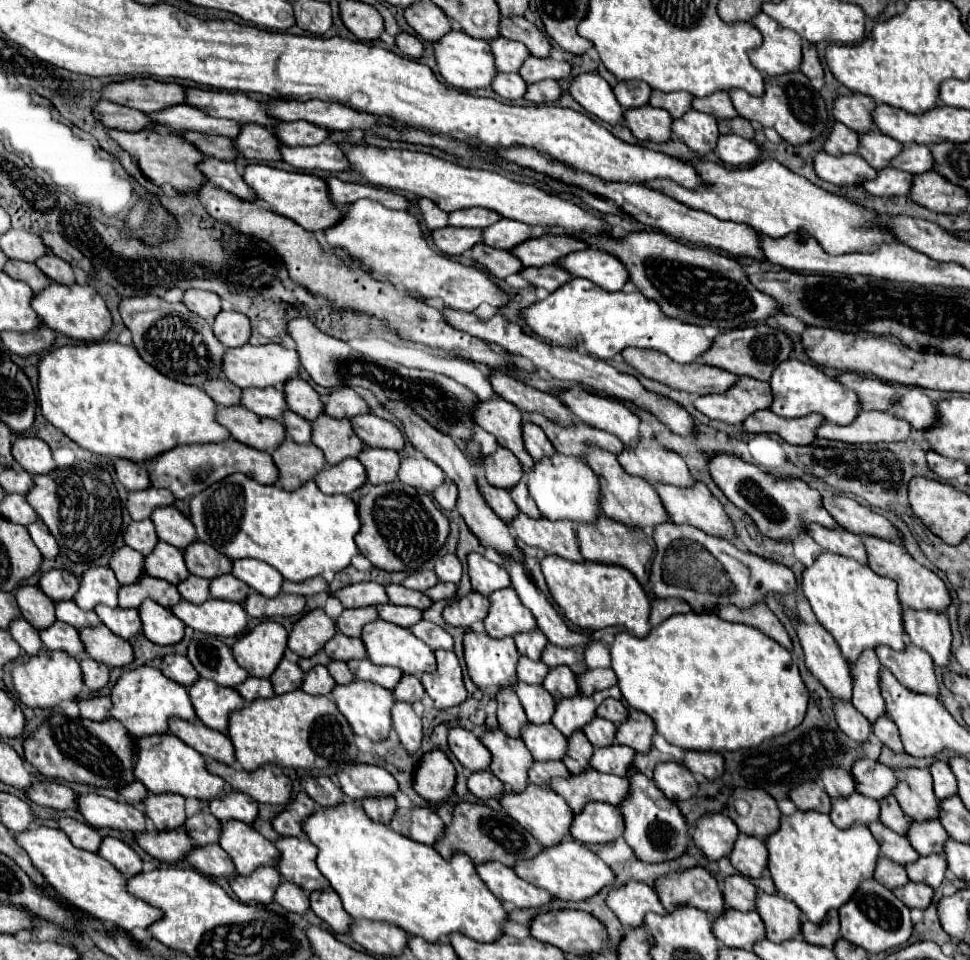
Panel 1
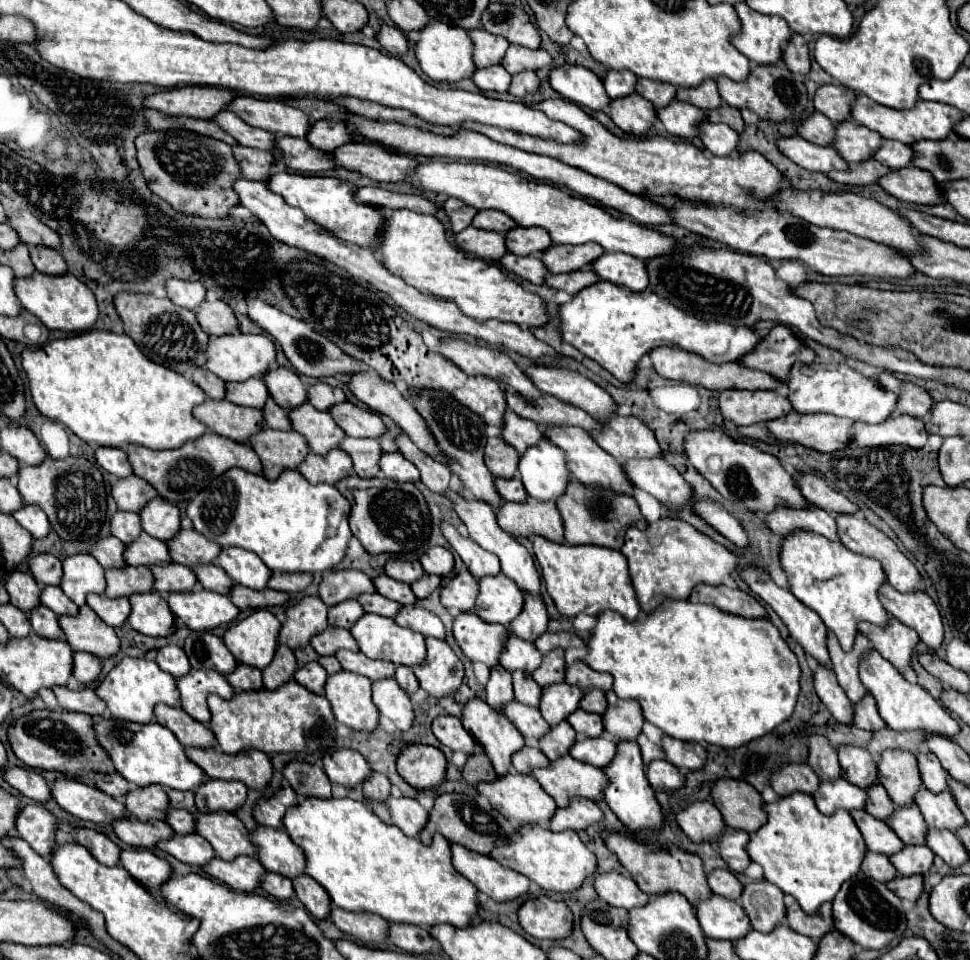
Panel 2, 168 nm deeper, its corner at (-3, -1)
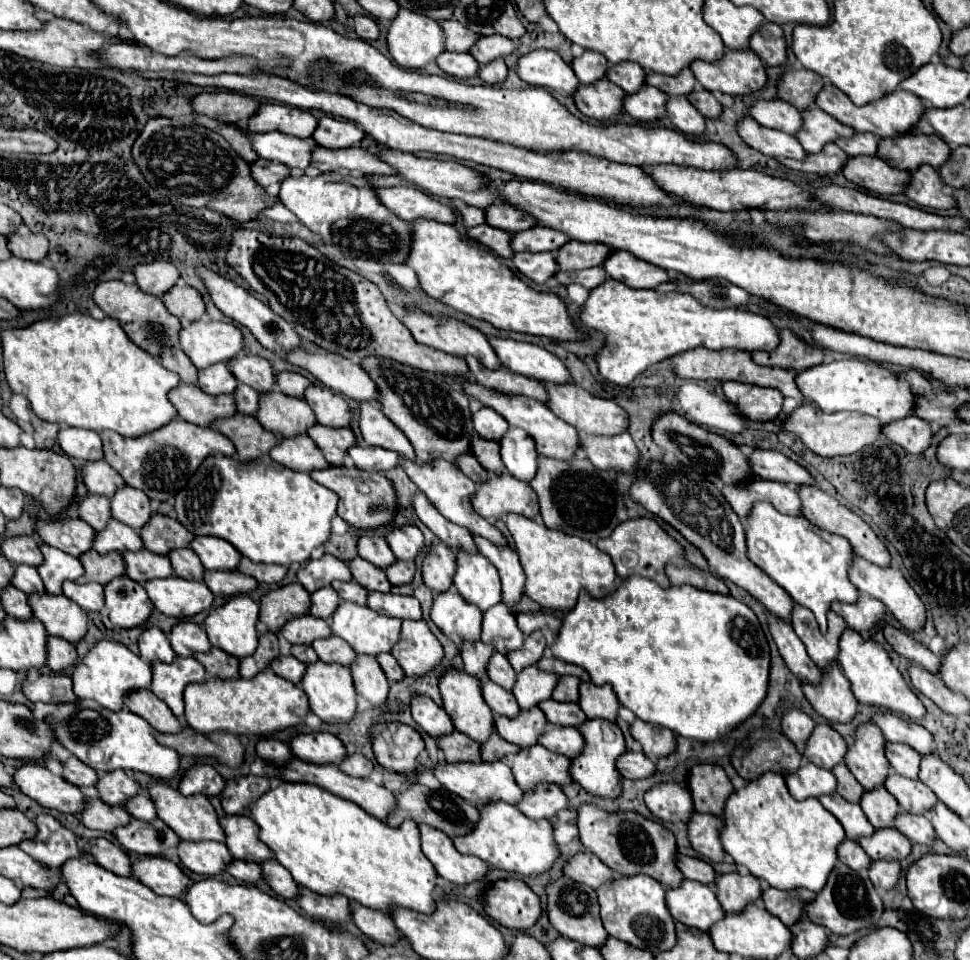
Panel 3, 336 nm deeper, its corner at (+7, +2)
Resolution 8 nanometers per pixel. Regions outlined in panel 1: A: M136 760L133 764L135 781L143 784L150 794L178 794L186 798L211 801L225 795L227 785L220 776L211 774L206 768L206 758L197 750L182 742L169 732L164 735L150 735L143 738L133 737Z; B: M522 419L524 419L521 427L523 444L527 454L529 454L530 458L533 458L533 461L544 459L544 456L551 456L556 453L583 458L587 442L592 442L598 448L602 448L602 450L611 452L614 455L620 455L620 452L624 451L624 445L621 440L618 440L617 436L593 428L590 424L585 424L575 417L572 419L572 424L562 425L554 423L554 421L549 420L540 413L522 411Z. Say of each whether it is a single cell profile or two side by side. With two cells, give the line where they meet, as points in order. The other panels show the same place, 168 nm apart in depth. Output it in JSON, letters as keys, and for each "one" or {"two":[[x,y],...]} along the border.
{"A":"one","B":{"two":[[524,421],[528,420],[536,423],[542,429],[556,452]]}}

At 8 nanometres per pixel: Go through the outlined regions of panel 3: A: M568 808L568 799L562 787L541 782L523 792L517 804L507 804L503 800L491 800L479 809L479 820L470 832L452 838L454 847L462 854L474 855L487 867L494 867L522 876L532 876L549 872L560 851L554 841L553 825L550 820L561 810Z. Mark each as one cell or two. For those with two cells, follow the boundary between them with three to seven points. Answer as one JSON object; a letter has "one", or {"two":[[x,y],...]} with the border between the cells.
{"A":{"two":[[515,804],[527,817],[533,819],[544,818],[549,821]]}}

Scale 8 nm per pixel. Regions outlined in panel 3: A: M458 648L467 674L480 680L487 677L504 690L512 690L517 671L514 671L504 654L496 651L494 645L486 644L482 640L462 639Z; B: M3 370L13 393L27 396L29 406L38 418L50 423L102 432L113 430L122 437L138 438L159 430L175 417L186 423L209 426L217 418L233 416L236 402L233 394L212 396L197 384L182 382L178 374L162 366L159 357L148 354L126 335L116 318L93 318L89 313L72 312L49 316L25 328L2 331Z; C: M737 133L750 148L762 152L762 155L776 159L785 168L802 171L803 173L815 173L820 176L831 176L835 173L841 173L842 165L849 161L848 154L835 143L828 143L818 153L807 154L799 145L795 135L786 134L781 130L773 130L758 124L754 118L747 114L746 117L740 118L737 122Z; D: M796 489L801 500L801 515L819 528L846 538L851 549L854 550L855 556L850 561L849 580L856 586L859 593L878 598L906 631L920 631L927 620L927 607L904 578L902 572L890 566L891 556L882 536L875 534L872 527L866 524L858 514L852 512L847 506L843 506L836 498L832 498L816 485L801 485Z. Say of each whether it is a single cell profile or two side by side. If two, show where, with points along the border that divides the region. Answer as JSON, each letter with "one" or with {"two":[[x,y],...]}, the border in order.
{"A":{"two":[[496,651],[486,660],[485,676]]},"B":{"two":[[181,381],[166,395],[178,416]]},"C":{"two":[[807,154],[802,159],[781,155],[775,158]]},"D":{"two":[[855,555],[860,555],[877,565],[884,567],[889,565]]}}

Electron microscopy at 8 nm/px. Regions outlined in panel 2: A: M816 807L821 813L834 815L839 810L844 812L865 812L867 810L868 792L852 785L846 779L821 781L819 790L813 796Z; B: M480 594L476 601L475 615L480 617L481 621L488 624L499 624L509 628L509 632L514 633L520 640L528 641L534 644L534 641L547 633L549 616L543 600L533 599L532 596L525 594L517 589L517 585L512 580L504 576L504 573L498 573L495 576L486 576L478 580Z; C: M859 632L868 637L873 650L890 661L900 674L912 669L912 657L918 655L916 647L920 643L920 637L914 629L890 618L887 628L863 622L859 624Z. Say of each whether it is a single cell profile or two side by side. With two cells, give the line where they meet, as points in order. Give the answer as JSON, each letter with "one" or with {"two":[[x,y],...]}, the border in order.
{"A":"one","B":{"two":[[524,593],[523,609],[509,627]]},"C":"one"}

